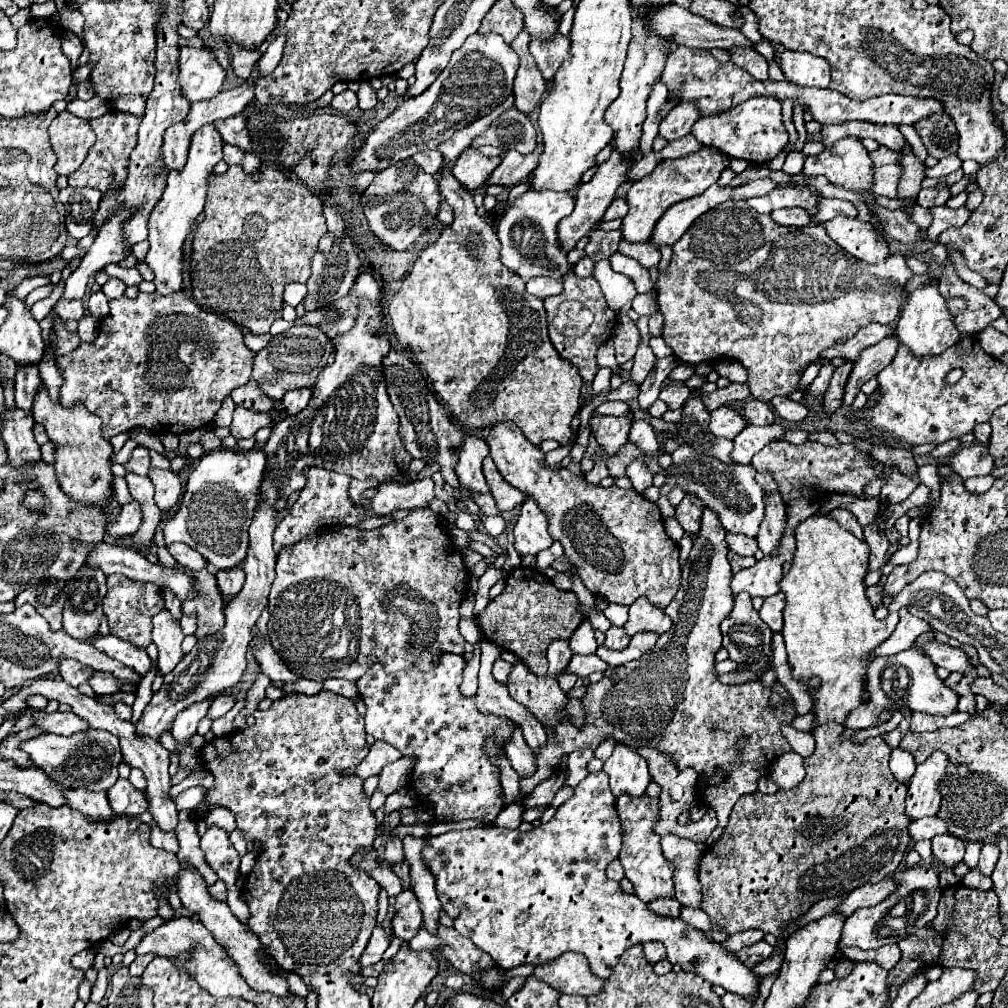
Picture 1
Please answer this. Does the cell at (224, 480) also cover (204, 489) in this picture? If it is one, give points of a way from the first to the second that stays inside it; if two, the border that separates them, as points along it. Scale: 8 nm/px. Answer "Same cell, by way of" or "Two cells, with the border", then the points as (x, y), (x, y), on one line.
Same cell, by way of (218, 488)

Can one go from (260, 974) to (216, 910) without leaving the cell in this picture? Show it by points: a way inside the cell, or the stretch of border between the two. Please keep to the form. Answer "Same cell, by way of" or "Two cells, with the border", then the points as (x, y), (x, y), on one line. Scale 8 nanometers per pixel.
Same cell, by way of (240, 944)

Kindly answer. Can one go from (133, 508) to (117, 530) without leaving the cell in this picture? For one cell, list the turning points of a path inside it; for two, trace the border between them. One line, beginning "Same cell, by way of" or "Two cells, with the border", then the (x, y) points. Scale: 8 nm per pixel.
Same cell, by way of (123, 520)

